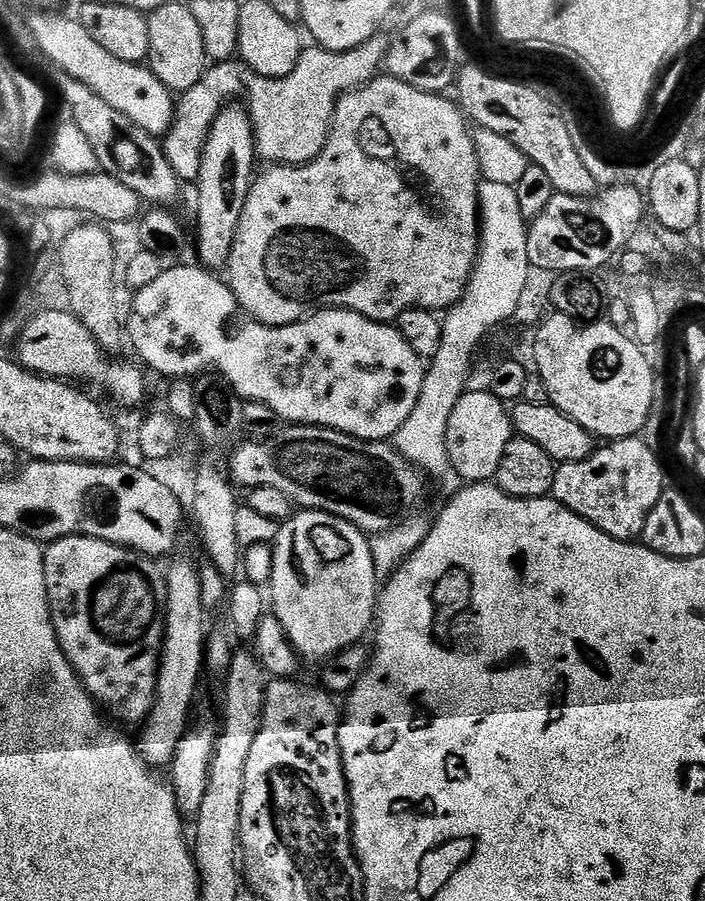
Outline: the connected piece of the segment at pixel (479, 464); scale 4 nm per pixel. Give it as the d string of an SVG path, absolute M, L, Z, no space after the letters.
M465 391L464 396L458 398L458 406L454 406L454 414L450 414L450 426L446 426L448 463L451 471L457 472L464 482L492 482L498 462L502 462L502 454L514 435L512 417L509 405L494 398L492 392L472 391Z

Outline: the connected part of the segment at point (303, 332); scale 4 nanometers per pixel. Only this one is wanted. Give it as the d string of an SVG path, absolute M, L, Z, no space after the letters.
M203 266L197 267L197 269L196 280L176 280L180 276L179 270L169 267L160 275L159 280L150 282L150 286L139 289L133 295L136 297L132 300L132 313L129 314L128 320L126 316L126 332L128 328L128 336L132 339L133 350L141 356L139 359L149 369L152 367L158 375L168 376L167 378L195 378L215 370L226 378L226 382L230 382L230 386L240 395L241 400L253 400L270 406L270 410L274 410L274 414L289 425L312 424L316 428L332 428L335 432L341 432L359 440L391 441L402 426L402 422L406 422L406 418L410 418L410 410L414 410L414 406L418 402L418 394L422 394L426 364L421 356L414 354L414 350L410 350L406 338L402 338L400 331L391 323L371 320L357 312L348 312L344 308L326 308L319 312L313 312L311 316L304 317L297 324L271 328L258 323L244 312L244 307L240 305L231 288L221 277L220 280L216 277L219 275L213 274Z

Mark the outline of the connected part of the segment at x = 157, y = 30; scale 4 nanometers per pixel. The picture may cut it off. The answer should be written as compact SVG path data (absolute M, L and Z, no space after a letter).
M170 2L166 6L158 6L158 10L147 13L150 26L150 50L147 67L174 94L190 90L196 85L198 78L210 66L206 46L202 46L202 33L197 20L194 19L191 7L187 3Z

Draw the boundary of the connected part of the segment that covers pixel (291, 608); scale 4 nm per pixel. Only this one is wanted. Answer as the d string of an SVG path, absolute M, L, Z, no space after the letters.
M311 510L297 511L295 515L293 515L291 519L287 521L286 536L287 536L287 532L288 532L288 552L279 552L279 550L276 550L273 551L272 553L272 578L270 581L270 589L272 588L272 604L270 600L271 611L278 618L278 622L282 622L282 626L284 627L284 629L286 630L286 634L288 635L288 641L292 643L292 647L296 649L297 653L299 653L299 655L303 657L303 659L304 656L308 660L324 660L327 658L327 656L331 656L331 658L336 658L340 654L340 652L345 651L348 647L354 644L361 643L361 641L365 639L363 636L366 635L367 632L369 635L370 629L373 627L374 621L376 619L376 610L378 607L378 581L376 578L376 571L374 570L374 558L370 554L369 537L365 535L365 533L361 532L359 528L354 527L354 525L351 524L350 522L346 522L345 520L343 520L342 518L338 518L334 514L326 514L325 512L313 512Z

